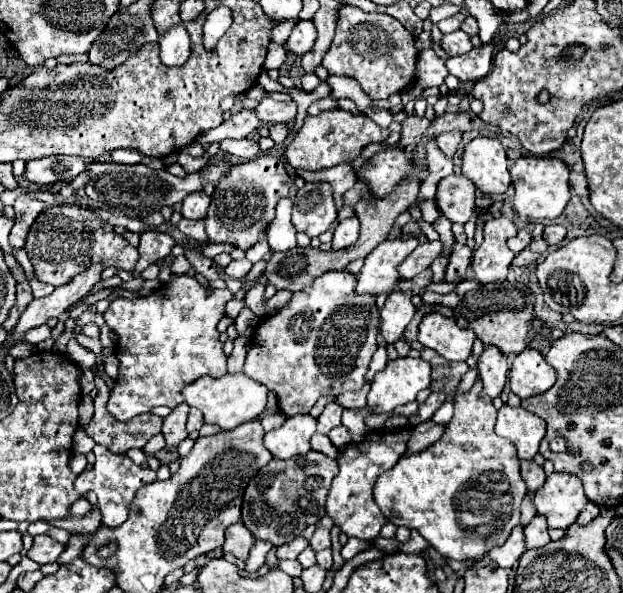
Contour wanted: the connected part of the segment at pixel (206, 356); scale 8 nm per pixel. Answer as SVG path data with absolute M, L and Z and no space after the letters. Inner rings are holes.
M172 274L170 282L162 284L156 292L146 298L116 298L104 312L106 324L118 334L116 358L120 362L120 376L110 394L108 412L118 420L130 420L138 414L150 412L154 406L176 408L182 404L184 384L192 384L200 376L224 376L226 374L226 354L222 350L222 342L218 340L216 324L224 316L224 306L232 300L234 294L228 288L216 290L200 284L194 276L188 274Z

